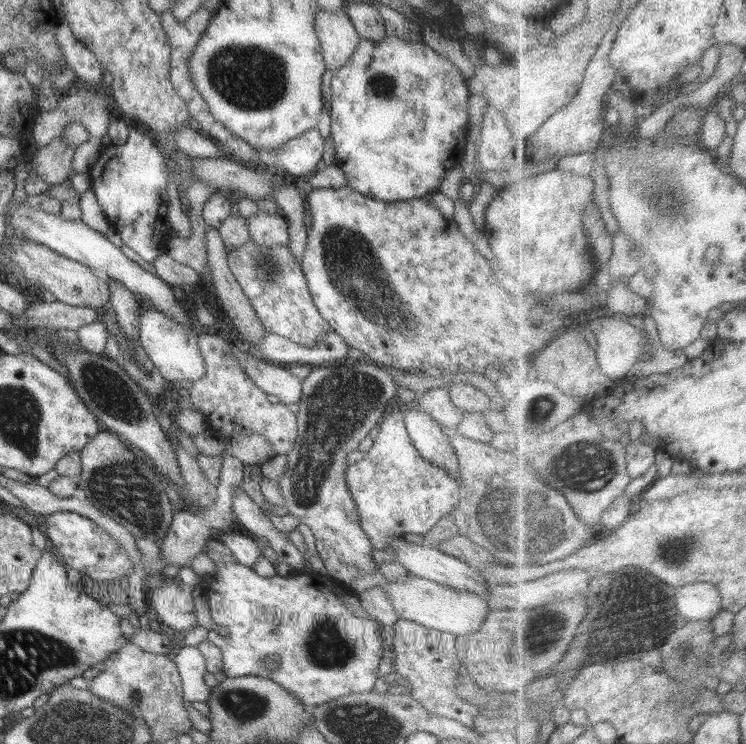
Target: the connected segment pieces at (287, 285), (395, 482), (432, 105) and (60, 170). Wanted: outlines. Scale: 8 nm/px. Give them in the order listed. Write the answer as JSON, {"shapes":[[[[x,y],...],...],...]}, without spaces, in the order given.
{"shapes":[[[[250,238],[240,247],[227,251],[227,264],[267,332],[308,348],[326,341],[331,325],[314,305],[302,266],[288,245],[268,248]]],[[[396,406],[392,414],[386,414],[379,422],[380,431],[373,442],[373,446],[362,460],[348,466],[346,483],[350,489],[352,499],[356,501],[356,509],[360,515],[360,527],[370,537],[372,548],[384,549],[390,535],[405,535],[408,533],[426,535],[430,529],[444,516],[456,514],[456,503],[460,503],[458,492],[462,493],[462,485],[454,479],[446,469],[436,466],[424,459],[412,444],[412,439],[403,422],[399,407]]],[[[386,35],[382,41],[372,41],[361,38],[356,51],[348,57],[348,61],[332,70],[330,80],[331,89],[331,127],[330,136],[336,147],[336,165],[338,165],[347,178],[346,186],[353,188],[364,196],[384,202],[407,201],[420,199],[437,190],[447,172],[458,167],[465,155],[467,145],[467,129],[469,128],[468,97],[471,95],[466,78],[452,62],[434,51],[422,41],[406,41],[396,35]]],[[[56,138],[46,146],[39,146],[34,156],[30,158],[31,170],[48,185],[62,184],[74,161],[76,149],[69,148],[62,138]]]]}

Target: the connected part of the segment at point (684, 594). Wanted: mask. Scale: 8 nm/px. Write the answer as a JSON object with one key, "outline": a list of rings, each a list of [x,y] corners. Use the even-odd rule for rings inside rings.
{"outline":[[[710,582],[680,588],[677,602],[683,620],[714,620],[724,609],[722,590]]]}

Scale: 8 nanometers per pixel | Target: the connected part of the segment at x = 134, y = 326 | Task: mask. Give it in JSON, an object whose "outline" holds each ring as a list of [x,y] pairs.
{"outline":[[[109,279],[105,281],[109,287],[109,304],[117,317],[118,325],[129,339],[140,339],[139,319],[143,307],[136,296],[125,288],[118,280]]]}

